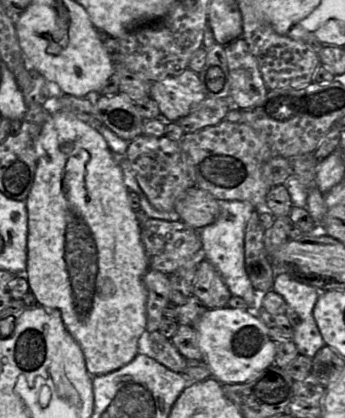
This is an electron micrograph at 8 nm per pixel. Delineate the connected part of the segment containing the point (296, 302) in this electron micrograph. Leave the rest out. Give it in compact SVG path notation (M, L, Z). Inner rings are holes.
M288 274L276 275L271 290L281 295L287 304L285 315L293 328L292 341L299 354L313 358L325 346L313 316L315 303L324 291Z

